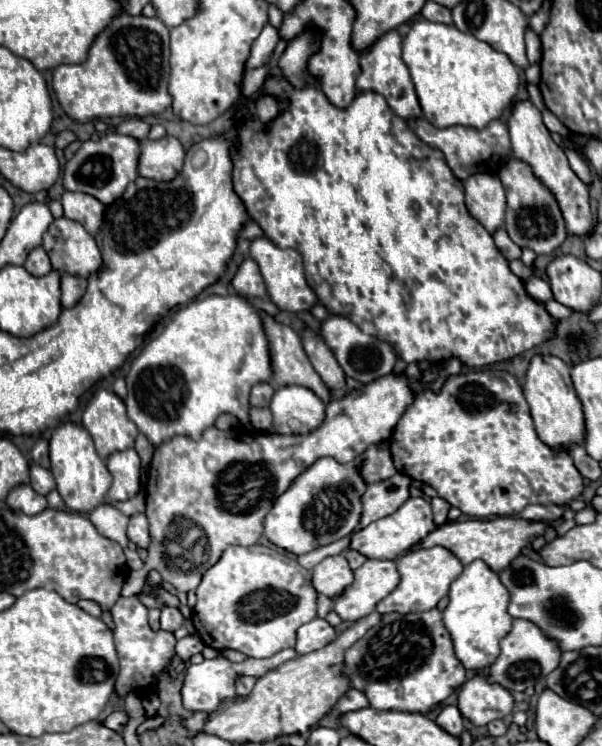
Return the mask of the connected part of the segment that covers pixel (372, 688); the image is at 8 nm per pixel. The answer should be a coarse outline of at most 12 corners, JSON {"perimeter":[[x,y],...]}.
{"perimeter":[[440,610],[384,614],[344,654],[374,710],[428,714],[466,682]]}

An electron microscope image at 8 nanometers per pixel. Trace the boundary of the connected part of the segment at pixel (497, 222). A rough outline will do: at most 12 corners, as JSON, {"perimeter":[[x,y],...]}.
{"perimeter":[[496,174],[464,180],[466,208],[490,234],[504,226]]}

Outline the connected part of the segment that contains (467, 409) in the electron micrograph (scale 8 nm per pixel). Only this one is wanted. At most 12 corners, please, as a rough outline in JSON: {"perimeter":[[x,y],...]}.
{"perimeter":[[508,372],[450,376],[396,424],[398,472],[476,518],[566,504],[568,450]]}

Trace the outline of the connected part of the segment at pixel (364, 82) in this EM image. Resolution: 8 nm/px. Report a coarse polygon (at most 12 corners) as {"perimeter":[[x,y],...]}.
{"perimeter":[[386,32],[360,54],[358,92],[378,92],[400,118],[422,116],[402,36]]}

